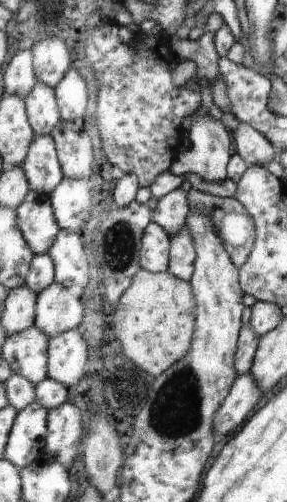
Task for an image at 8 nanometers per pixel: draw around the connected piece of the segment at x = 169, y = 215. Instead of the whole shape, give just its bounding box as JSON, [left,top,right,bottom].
[152,187,189,236]

